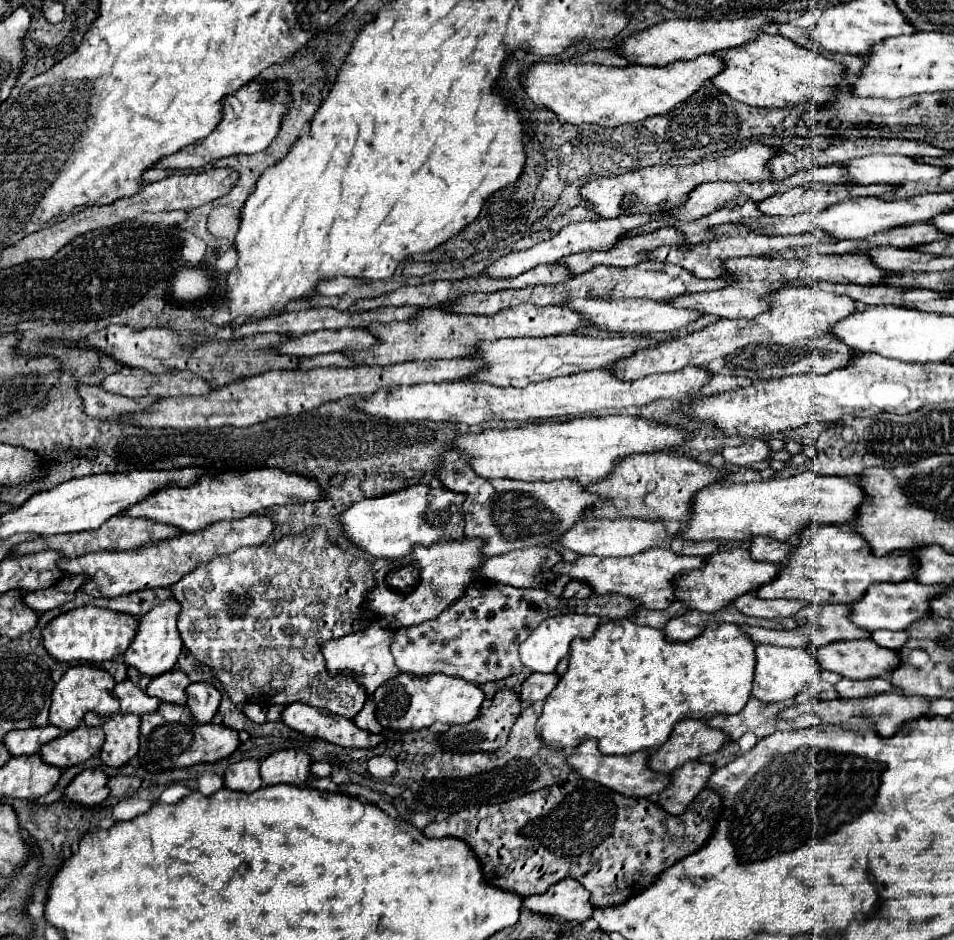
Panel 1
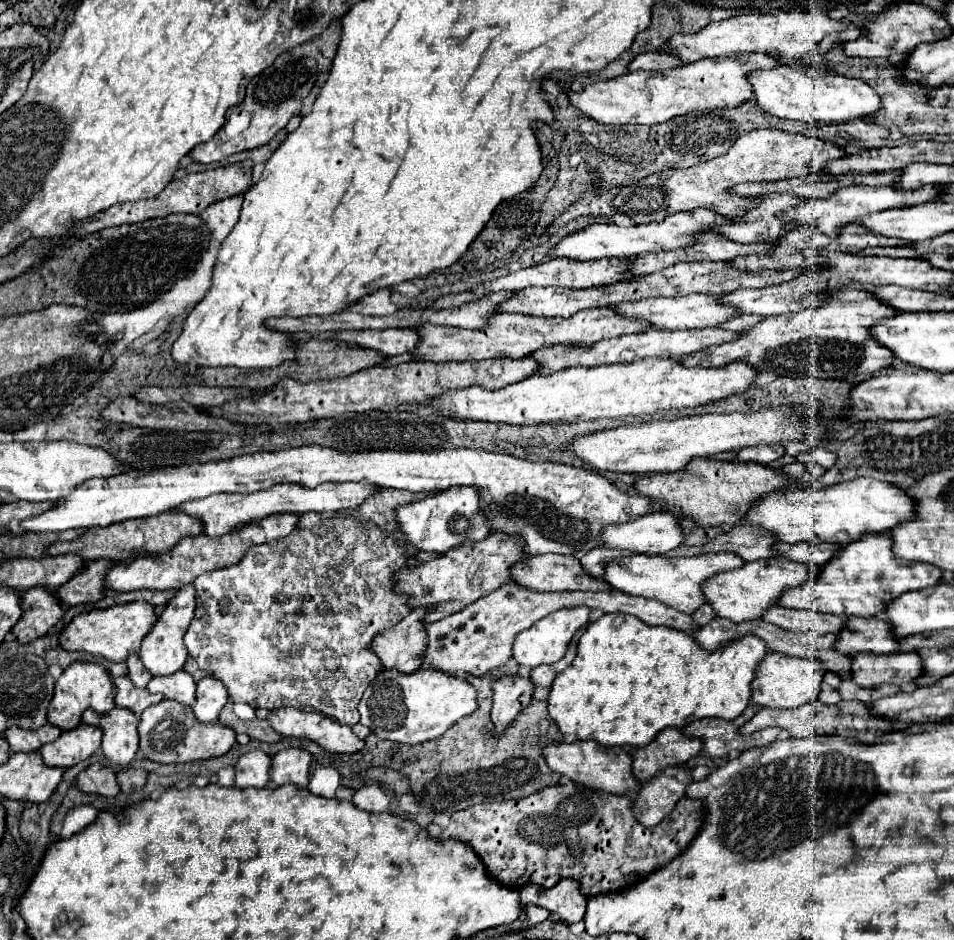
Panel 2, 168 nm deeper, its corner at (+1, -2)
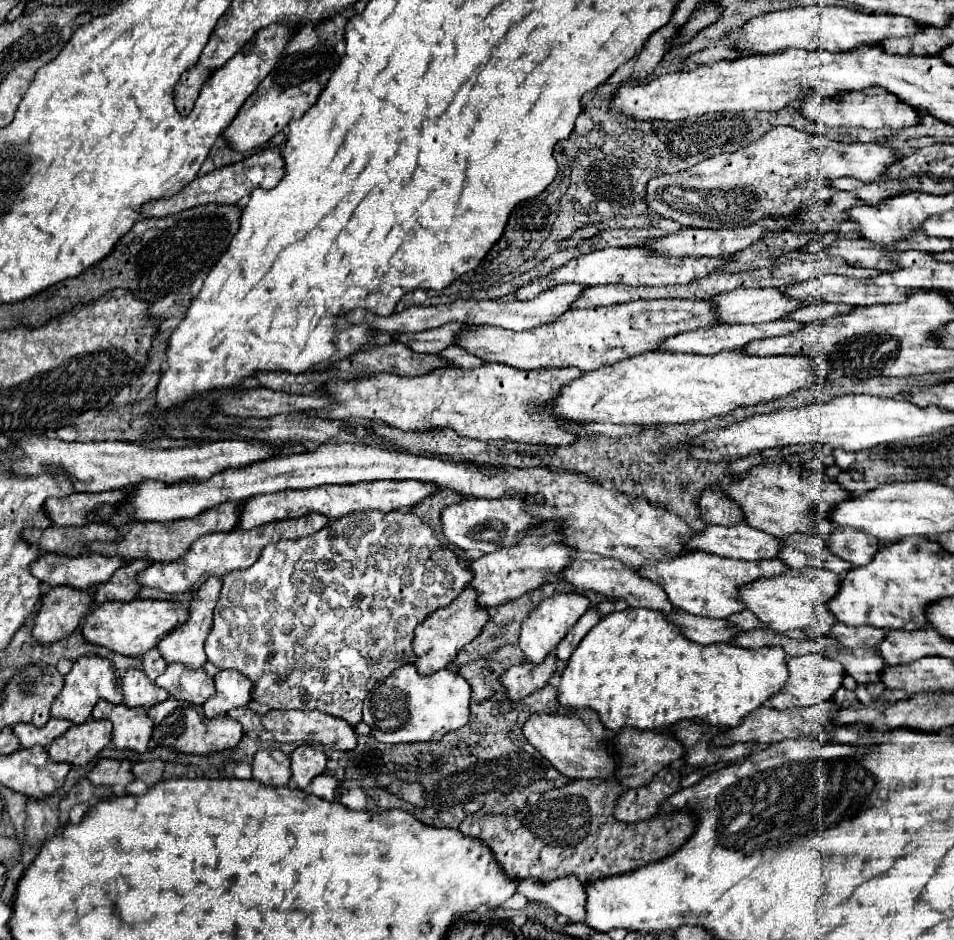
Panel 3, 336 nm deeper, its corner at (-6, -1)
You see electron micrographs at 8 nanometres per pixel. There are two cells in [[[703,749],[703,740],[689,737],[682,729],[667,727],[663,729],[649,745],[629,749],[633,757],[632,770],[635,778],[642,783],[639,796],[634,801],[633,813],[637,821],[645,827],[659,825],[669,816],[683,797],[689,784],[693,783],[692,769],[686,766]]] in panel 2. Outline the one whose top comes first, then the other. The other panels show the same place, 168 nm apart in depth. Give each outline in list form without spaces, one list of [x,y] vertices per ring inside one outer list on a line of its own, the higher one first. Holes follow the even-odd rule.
[[[667,727],[649,745],[629,749],[635,778],[645,784],[667,767],[687,764],[703,749],[703,740],[689,737],[682,729]]]
[[[686,764],[667,767],[660,774],[653,776],[647,783],[642,784],[641,790],[638,792],[639,796],[635,799],[633,806],[633,813],[637,821],[640,821],[645,827],[654,827],[669,816],[679,800],[686,797],[689,784],[694,782],[691,771],[692,769]]]

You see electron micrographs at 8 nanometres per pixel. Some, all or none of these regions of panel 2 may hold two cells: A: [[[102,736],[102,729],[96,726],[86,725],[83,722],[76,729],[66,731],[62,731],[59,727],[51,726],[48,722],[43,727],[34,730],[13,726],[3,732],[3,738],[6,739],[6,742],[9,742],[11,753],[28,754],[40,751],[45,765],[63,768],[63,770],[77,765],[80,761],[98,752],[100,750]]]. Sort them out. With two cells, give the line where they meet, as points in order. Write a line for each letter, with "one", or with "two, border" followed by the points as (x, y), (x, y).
A: two, border (62, 731), (55, 740), (46, 742), (39, 750)

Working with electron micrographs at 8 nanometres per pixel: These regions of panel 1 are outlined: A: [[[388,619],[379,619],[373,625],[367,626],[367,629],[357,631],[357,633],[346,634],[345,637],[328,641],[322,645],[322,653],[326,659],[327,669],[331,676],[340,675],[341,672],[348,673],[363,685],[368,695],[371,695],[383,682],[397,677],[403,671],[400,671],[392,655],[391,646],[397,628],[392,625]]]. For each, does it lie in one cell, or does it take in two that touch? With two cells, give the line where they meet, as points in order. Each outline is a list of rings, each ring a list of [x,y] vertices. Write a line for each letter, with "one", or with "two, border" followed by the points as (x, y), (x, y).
A: one

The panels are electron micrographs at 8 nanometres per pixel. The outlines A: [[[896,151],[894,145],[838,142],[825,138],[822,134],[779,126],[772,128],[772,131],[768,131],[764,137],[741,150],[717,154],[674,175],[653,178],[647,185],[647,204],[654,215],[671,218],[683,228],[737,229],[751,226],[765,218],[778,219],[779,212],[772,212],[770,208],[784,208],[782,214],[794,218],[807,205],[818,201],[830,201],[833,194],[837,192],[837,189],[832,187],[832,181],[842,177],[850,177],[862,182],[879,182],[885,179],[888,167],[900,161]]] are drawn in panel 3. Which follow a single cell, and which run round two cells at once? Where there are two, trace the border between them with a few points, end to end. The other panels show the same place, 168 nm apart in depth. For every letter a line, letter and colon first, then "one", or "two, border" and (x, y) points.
A: one

